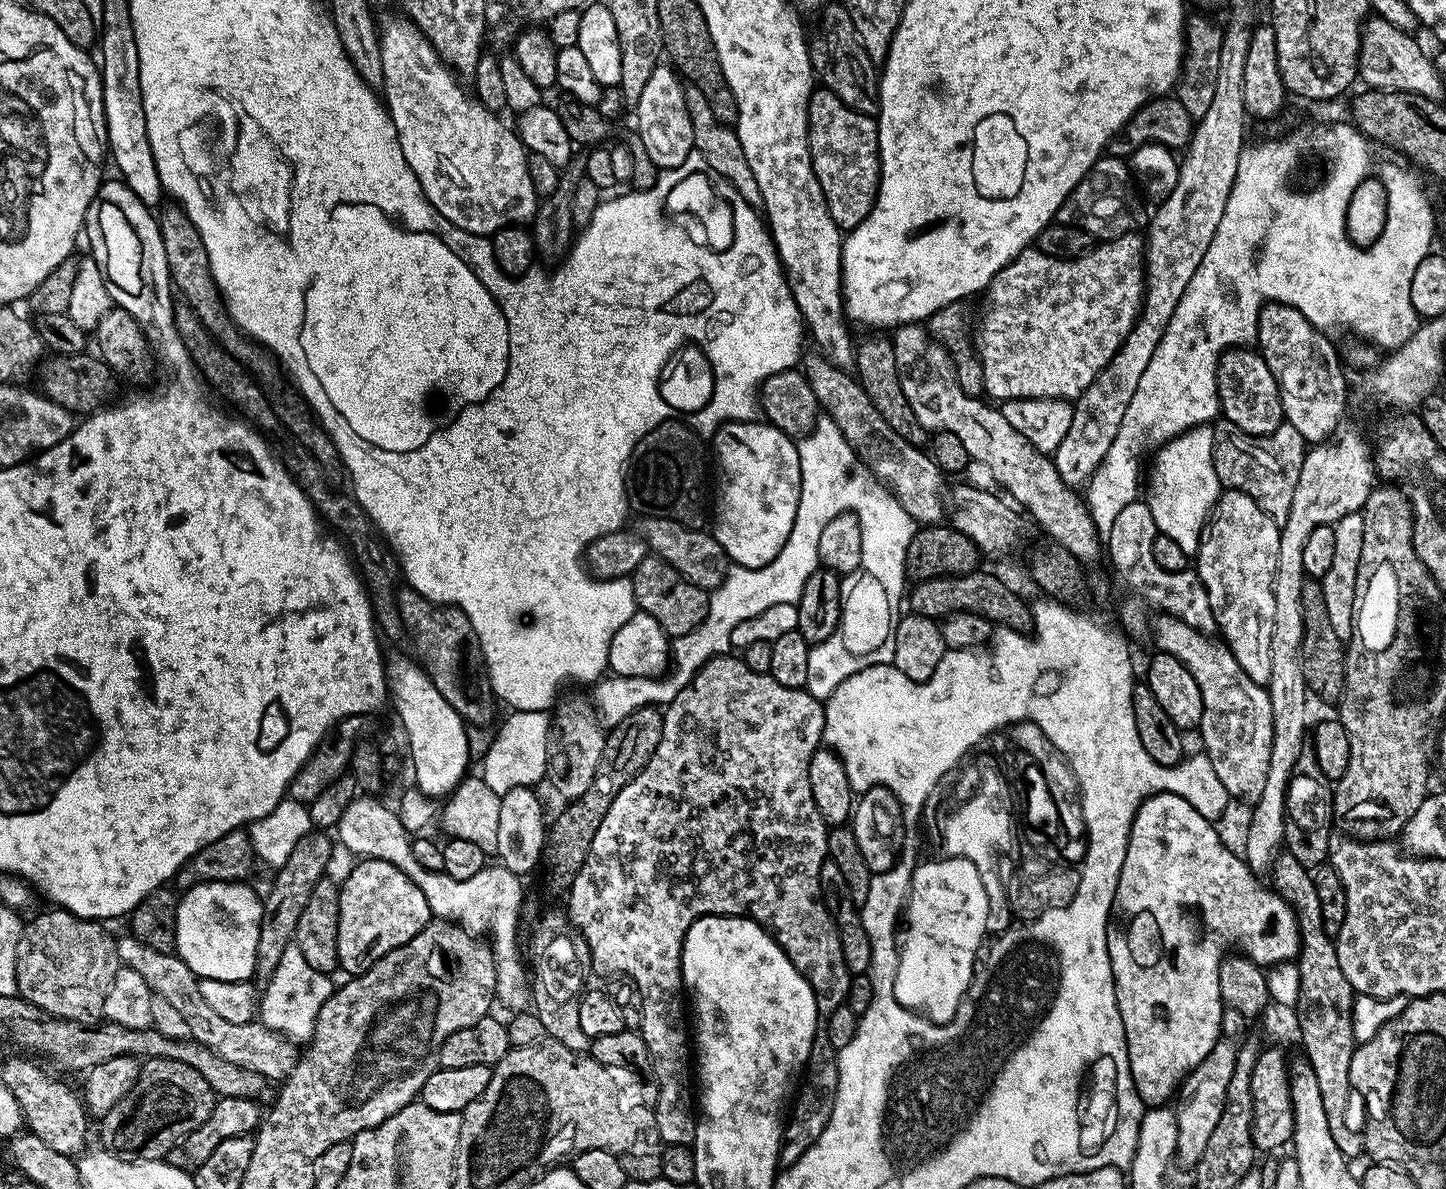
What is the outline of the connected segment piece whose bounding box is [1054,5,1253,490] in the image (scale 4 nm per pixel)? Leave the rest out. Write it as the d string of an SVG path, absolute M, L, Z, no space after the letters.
M1233 5L1231 12L1230 24L1224 28L1212 105L1191 133L1187 154L1180 164L1177 185L1157 207L1160 209L1156 212L1156 224L1149 223L1146 228L1146 287L1140 317L1111 362L1075 401L1070 430L1066 430L1066 438L1062 438L1055 450L1056 469L1068 488L1083 489L1106 458L1106 450L1110 450L1110 442L1114 442L1118 434L1118 426L1122 426L1126 406L1130 406L1130 398L1134 398L1134 390L1138 390L1138 378L1142 378L1146 366L1150 366L1150 358L1154 358L1154 350L1158 342L1162 342L1162 334L1186 286L1190 286L1194 270L1198 270L1198 266L1202 266L1202 258L1206 258L1206 250L1210 250L1218 222L1222 222L1222 214L1237 177L1241 150L1246 147L1244 136L1248 115L1243 97L1243 75L1253 29L1248 9Z

